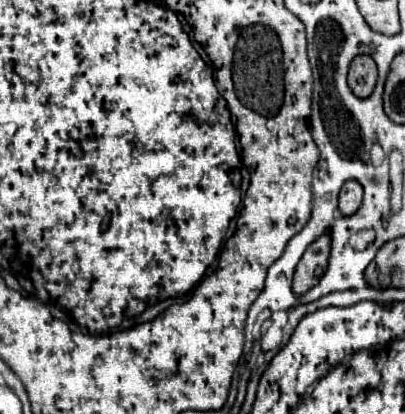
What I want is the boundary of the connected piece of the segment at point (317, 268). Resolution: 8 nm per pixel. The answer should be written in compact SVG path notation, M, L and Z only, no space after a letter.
M321 236L317 238L301 256L297 268L295 268L295 276L293 276L293 292L297 296L305 294L309 288L313 288L321 276L327 270L327 262L329 262L329 236Z

